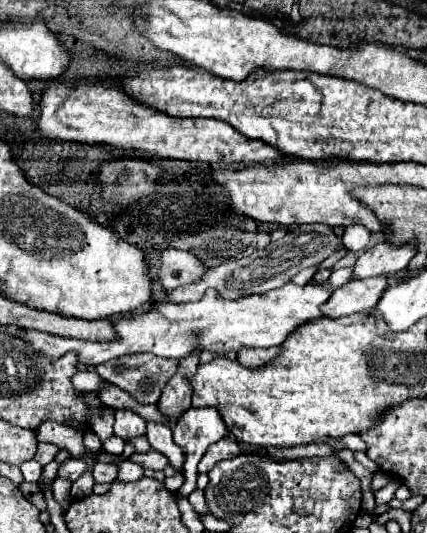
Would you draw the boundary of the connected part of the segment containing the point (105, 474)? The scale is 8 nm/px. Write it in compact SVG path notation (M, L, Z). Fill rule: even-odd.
M103 462L95 464L95 470L93 470L95 482L99 482L99 484L103 484L103 482L113 482L115 476L117 476L117 466L115 466L115 464L103 464Z

